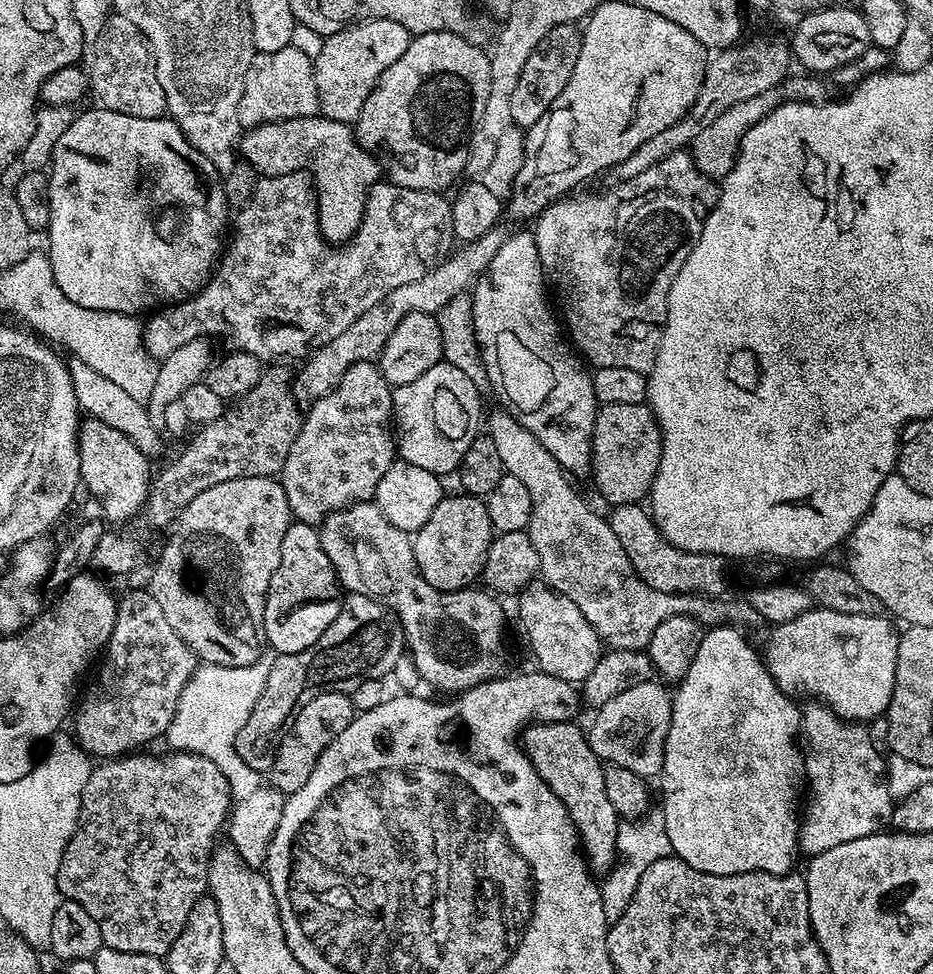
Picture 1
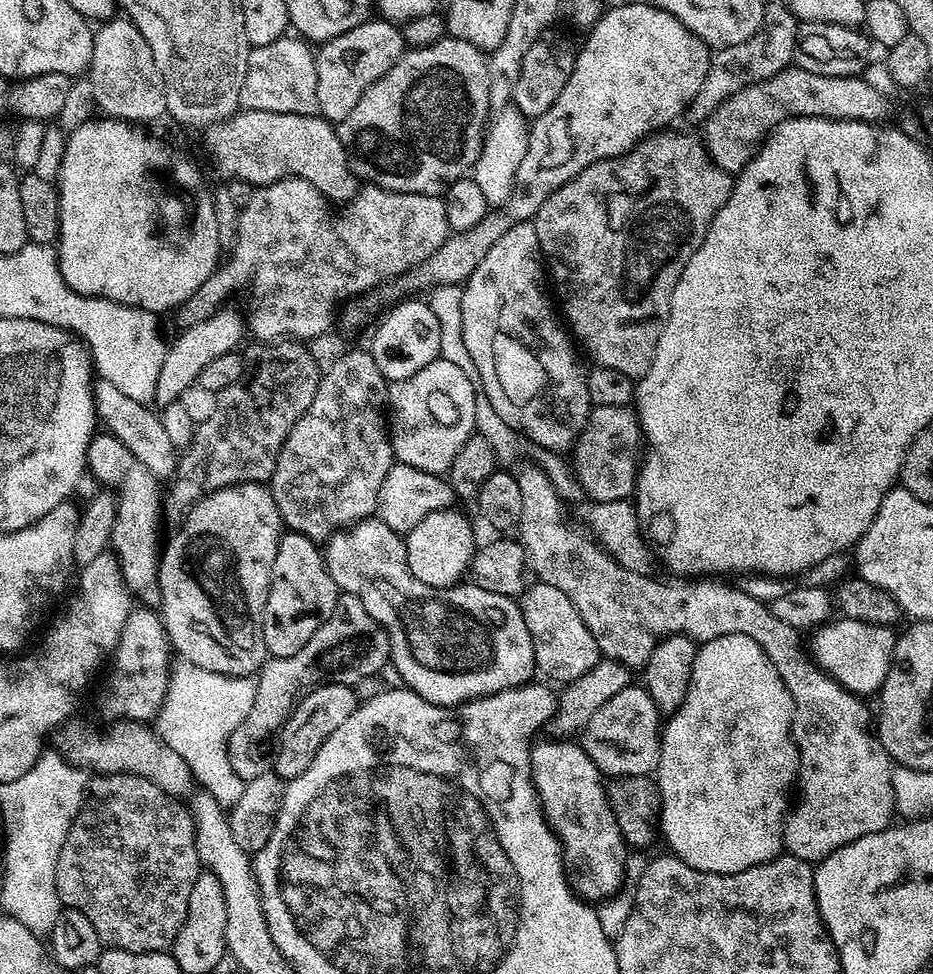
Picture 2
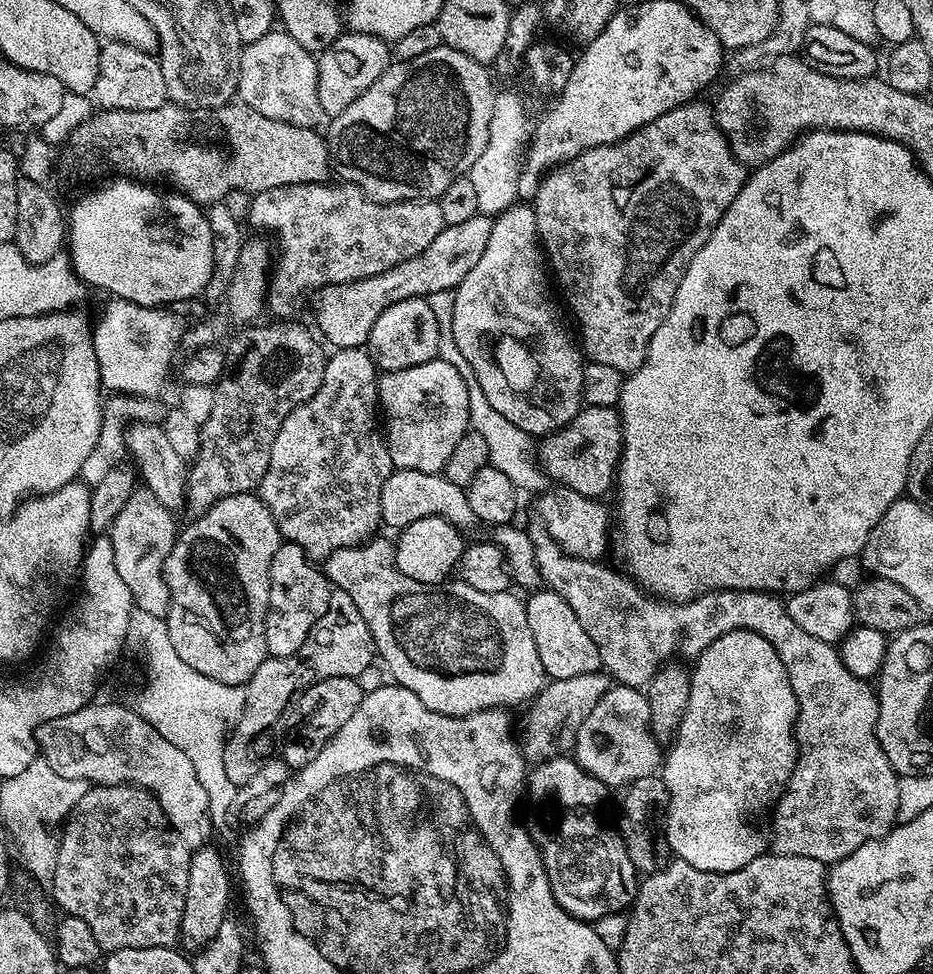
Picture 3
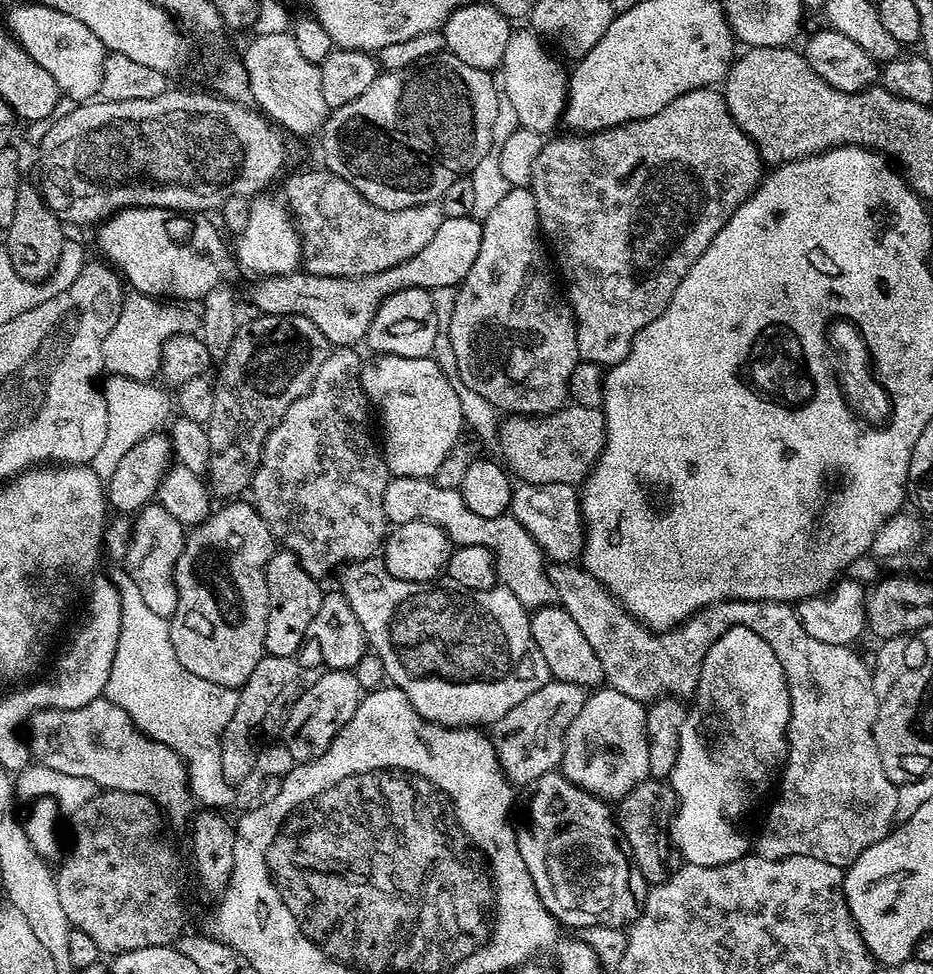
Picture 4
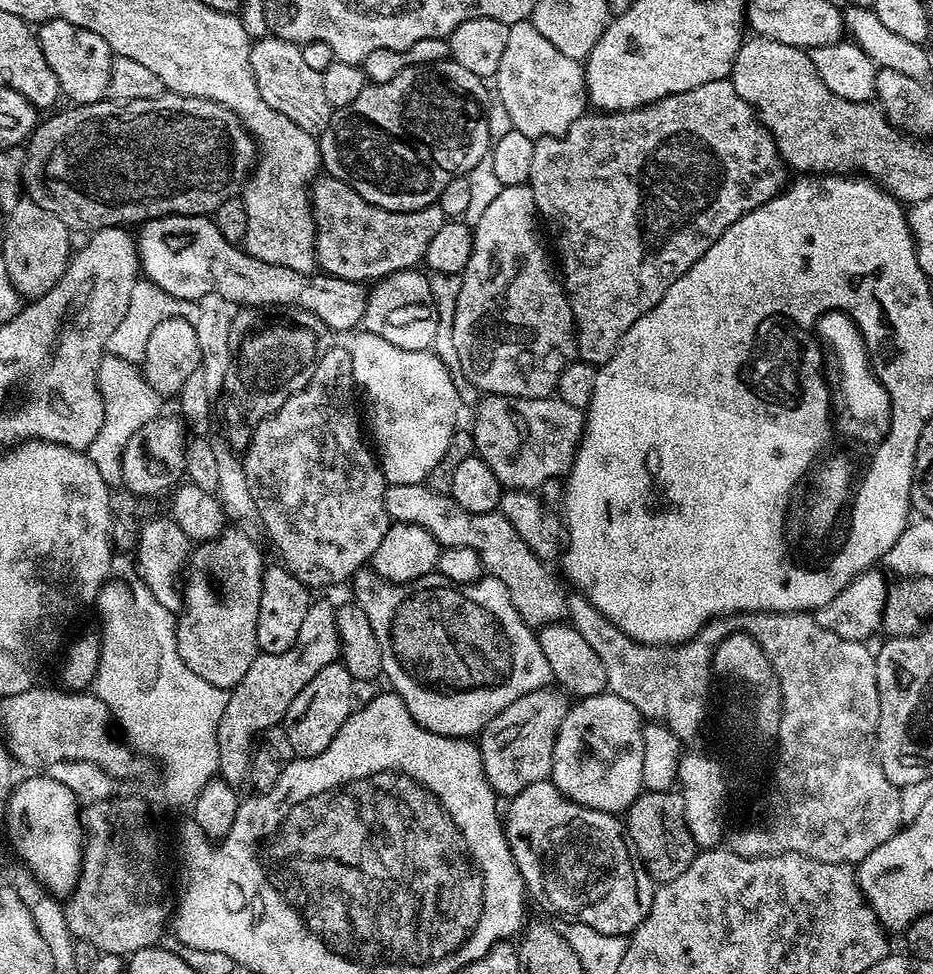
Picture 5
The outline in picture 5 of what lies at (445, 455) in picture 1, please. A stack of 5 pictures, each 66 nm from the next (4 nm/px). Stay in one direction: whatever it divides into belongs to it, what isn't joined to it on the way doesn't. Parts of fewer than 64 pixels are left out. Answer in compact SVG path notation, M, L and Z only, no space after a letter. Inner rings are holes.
M363 330L357 331L352 338L350 351L356 387L362 393L363 403L364 400L368 403L366 424L367 427L368 424L372 427L372 436L376 439L374 448L378 453L378 463L384 472L385 481L388 484L425 483L430 470L434 470L442 454L446 454L446 446L450 446L450 438L458 430L456 419L462 411L458 390L447 367L432 350L402 350L402 346L394 346L394 342L386 342L386 338L378 338L378 334Z

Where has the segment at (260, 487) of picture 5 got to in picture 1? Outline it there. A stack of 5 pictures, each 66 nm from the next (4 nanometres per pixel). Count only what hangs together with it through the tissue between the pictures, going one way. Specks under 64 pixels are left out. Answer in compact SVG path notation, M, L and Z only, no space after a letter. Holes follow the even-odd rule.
M359 360L342 374L342 378L322 398L311 401L312 408L303 413L300 432L286 454L286 462L278 473L286 502L293 517L299 523L319 526L331 512L348 508L352 504L371 501L376 494L382 474L390 470L393 460L397 459L398 449L394 439L394 417L392 415L393 385L386 382L380 373L379 363Z

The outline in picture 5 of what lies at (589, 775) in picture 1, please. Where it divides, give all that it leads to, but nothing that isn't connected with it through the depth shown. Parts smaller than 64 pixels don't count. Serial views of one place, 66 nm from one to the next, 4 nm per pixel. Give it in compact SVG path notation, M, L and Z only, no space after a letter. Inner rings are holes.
M551 779L534 782L507 801L504 832L508 835L510 854L524 879L529 897L532 896L548 912L564 916L565 921L585 924L602 934L629 937L650 914L652 899L657 890L651 876L644 869L627 835L626 824L619 815L594 810L566 798Z

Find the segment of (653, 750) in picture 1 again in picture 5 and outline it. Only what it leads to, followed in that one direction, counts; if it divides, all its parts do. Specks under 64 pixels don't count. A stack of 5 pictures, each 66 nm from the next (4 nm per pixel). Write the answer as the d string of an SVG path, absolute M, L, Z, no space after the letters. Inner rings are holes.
M603 692L600 696L585 696L571 705L558 730L558 738L554 742L554 762L550 777L556 789L566 798L578 802L587 808L611 812L627 813L628 807L639 798L644 783L642 782L642 717L626 698L618 698L611 692Z

